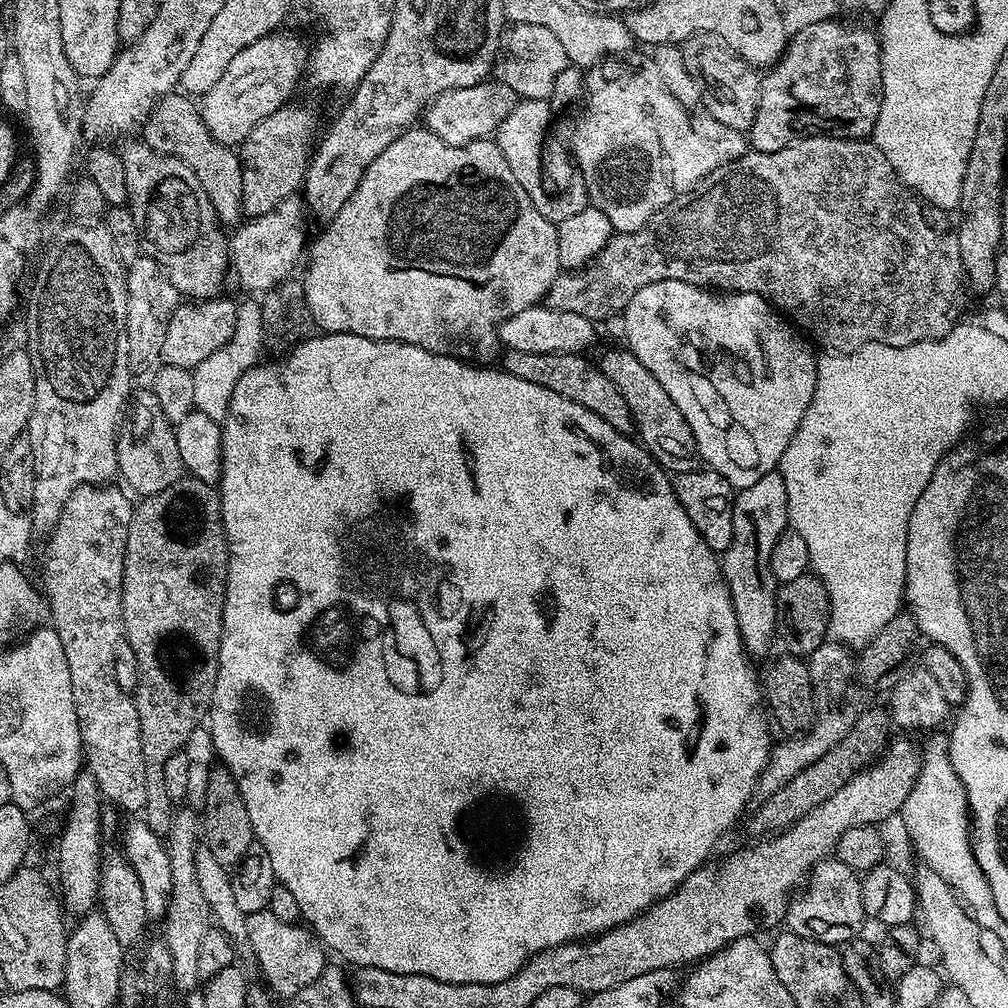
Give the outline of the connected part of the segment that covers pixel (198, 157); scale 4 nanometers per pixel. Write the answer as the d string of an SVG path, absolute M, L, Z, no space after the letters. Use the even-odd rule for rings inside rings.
M184 94L176 95L164 96L152 105L152 112L142 129L143 143L164 156L176 156L186 162L186 166L190 166L190 170L198 174L198 182L202 182L202 190L206 190L221 225L239 225L244 210L240 157L229 145L218 143L210 134L210 130L206 130L195 99Z

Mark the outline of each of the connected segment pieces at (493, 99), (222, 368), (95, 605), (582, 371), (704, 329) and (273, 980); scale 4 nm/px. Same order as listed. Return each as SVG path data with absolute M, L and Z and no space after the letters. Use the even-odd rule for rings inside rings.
M501 82L492 83L455 88L445 92L443 96L435 96L428 101L422 113L423 127L438 134L438 138L442 138L442 142L450 146L464 146L472 140L489 139L518 102L518 97L510 86Z
M248 298L245 304L241 303L236 318L236 329L226 342L206 362L198 362L196 368L191 369L194 378L194 404L195 411L206 414L206 418L214 418L224 421L228 416L228 407L234 394L234 386L238 386L238 378L246 374L246 370L256 367L261 359L263 342L261 301L256 298ZM260 356L260 357L259 357Z
M84 484L64 504L64 509L60 511L58 522L53 526L51 532L47 533L46 540L48 545L44 548L44 584L42 592L46 597L46 608L50 613L50 627L57 632L62 640L62 647L66 652L67 665L70 666L70 679L73 687L74 706L77 708L77 718L81 728L81 738L83 740L83 759L86 761L87 771L94 774L94 778L100 787L100 795L105 801L117 804L120 808L125 808L132 814L143 813L146 806L146 762L142 754L142 738L140 737L140 727L138 726L138 710L136 709L135 699L129 693L118 686L118 678L115 677L114 668L116 666L116 651L118 646L125 639L124 630L124 610L122 608L122 578L124 577L124 551L126 550L126 538L128 537L128 527L132 521L134 511L133 501L128 501L129 493L123 487L112 488L113 486L101 486L99 484Z
M509 351L503 357L503 371L514 374L514 378L523 378L525 382L534 382L538 386L546 386L546 390L554 390L554 394L562 394L562 398L570 398L570 402L578 402L578 406L586 406L586 410L594 410L602 422L610 422L614 430L628 434L633 431L634 421L628 412L626 398L602 374L597 363L592 364L584 354L574 352L555 352L554 354L530 354L529 352Z
M667 280L666 282L654 282L650 286L642 286L636 291L634 298L630 298L630 302L624 308L623 320L624 336L628 339L626 341L628 351L634 353L638 362L642 362L642 366L646 366L646 370L650 370L650 374L654 374L654 378L658 378L658 382L662 382L662 390L666 390L666 394L670 394L670 398L674 398L674 406L678 406L682 418L686 418L686 422L694 434L701 461L711 471L722 474L722 478L726 478L733 489L739 490L746 486L754 486L754 482L758 482L758 478L779 469L782 454L786 454L786 446L790 446L790 438L794 438L794 434L802 422L802 414L806 414L806 410L810 406L810 398L814 398L817 357L812 356L811 350L796 337L797 329L777 309L753 292L721 294L716 290L702 288L699 284Z
M269 910L246 915L247 947L252 947L256 962L264 974L265 983L273 993L288 998L296 997L324 973L326 949L307 927L299 923L282 922Z

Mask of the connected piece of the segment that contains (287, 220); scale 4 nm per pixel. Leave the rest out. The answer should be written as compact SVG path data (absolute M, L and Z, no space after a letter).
M299 195L287 196L282 202L278 202L276 208L270 209L266 214L253 216L247 222L241 223L235 229L236 233L230 236L230 272L248 294L263 294L270 291L277 284L281 284L293 275L296 263L301 263L306 252L306 240L304 244L304 216L306 217L306 205Z

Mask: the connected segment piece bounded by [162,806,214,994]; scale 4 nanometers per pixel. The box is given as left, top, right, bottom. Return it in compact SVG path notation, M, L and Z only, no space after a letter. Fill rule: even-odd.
M188 806L173 811L172 825L166 833L166 845L170 860L171 877L173 878L172 899L168 904L168 913L163 921L164 931L162 937L170 948L170 955L174 960L173 974L175 987L181 988L187 994L201 983L198 974L198 946L202 942L206 930L214 927L212 911L202 895L202 886L198 886L198 875L195 870L195 854L201 847L200 830L202 832L201 817L191 812ZM189 808L189 809L188 809ZM181 811L181 812L180 812Z

